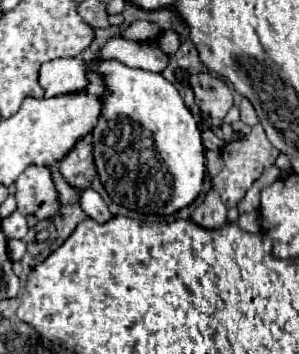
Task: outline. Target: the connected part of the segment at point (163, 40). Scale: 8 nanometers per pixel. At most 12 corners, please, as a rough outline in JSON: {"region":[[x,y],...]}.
{"region":[[176,30],[162,32],[158,46],[172,56],[180,46]]}

